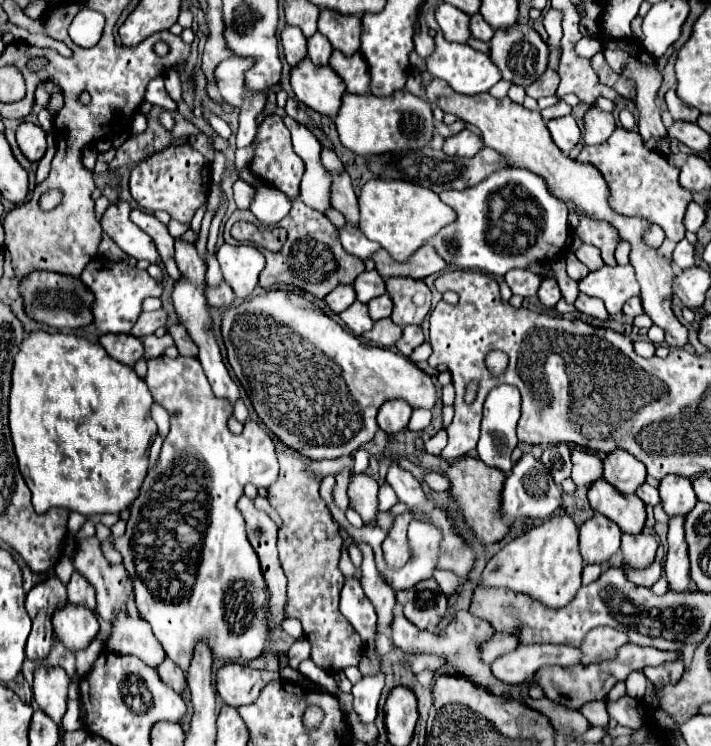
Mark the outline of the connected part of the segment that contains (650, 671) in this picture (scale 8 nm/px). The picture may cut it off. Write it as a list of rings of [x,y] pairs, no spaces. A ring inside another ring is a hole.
[[[673,661],[673,663],[663,663],[659,667],[645,667],[643,669],[645,677],[657,687],[661,689],[663,685],[673,685],[681,679],[683,675],[683,661]]]

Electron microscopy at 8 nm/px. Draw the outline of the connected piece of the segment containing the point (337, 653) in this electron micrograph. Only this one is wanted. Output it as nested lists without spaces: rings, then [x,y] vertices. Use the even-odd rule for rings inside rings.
[[[285,451],[285,453],[279,453],[279,465],[281,465],[279,477],[269,487],[269,503],[283,519],[283,527],[279,529],[277,547],[279,547],[281,567],[287,577],[285,613],[287,613],[287,617],[295,617],[303,623],[305,637],[309,639],[309,643],[313,647],[311,659],[315,661],[315,665],[325,671],[331,671],[331,673],[343,671],[345,667],[359,665],[361,655],[363,655],[363,643],[361,643],[359,633],[353,629],[353,625],[349,625],[349,621],[345,621],[345,617],[339,611],[339,593],[341,593],[341,585],[345,583],[343,573],[337,567],[337,563],[341,559],[341,549],[343,549],[339,525],[335,523],[335,519],[331,517],[331,511],[327,509],[325,501],[319,495],[319,481],[309,477],[309,473],[305,469],[305,457],[301,457],[295,451]]]

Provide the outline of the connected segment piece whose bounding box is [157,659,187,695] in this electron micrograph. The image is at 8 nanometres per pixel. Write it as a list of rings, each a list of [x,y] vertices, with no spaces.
[[[165,659],[165,663],[157,669],[157,673],[159,673],[161,681],[163,681],[167,687],[171,687],[173,691],[177,691],[179,695],[187,689],[185,673],[181,673],[181,669],[179,669],[175,663],[171,663],[171,659]]]

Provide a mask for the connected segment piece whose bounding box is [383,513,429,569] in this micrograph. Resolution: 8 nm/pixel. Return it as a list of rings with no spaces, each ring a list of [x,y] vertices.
[[[403,513],[403,515],[397,515],[395,517],[395,523],[387,535],[387,539],[383,541],[383,555],[385,555],[385,561],[391,569],[399,569],[403,567],[409,557],[411,557],[411,551],[409,551],[409,543],[407,543],[407,525],[411,519],[425,519],[429,515],[423,515],[423,513]]]

